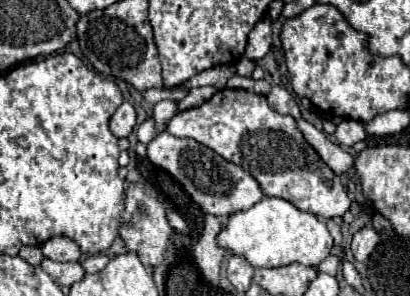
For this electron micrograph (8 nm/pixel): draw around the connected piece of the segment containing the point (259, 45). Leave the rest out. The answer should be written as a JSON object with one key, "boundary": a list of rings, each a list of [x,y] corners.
{"boundary":[[[265,16],[261,22],[255,24],[255,28],[249,34],[249,42],[247,48],[243,52],[243,58],[249,60],[261,60],[271,46],[271,20],[269,16]]]}

